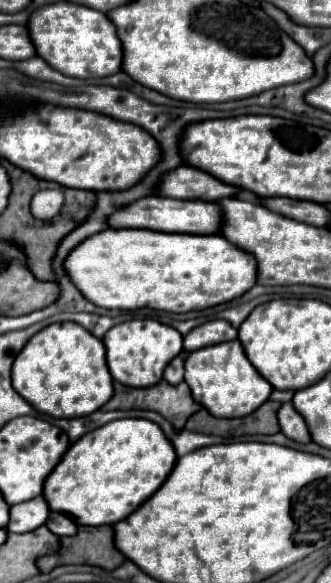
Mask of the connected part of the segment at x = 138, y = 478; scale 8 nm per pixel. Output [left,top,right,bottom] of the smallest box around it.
[43,419,177,527]

